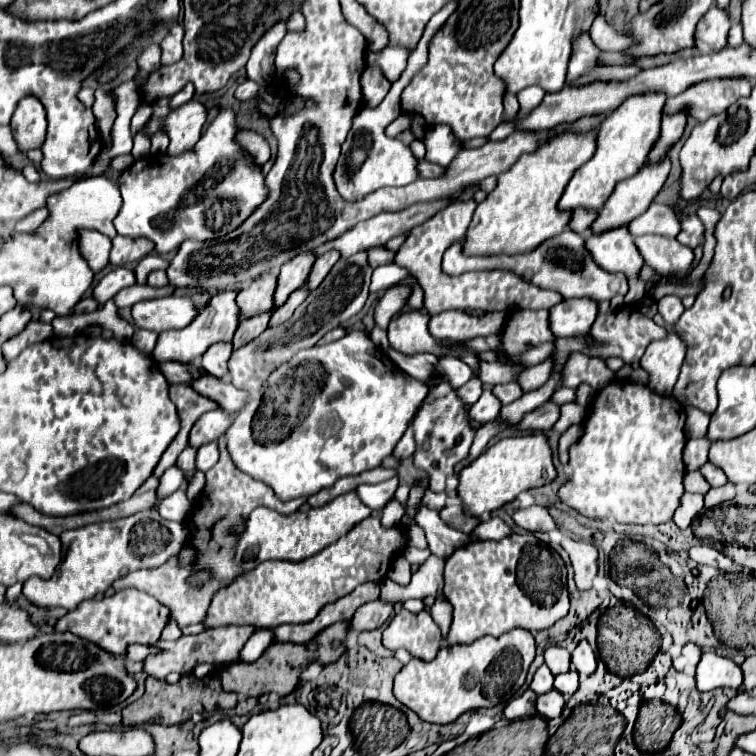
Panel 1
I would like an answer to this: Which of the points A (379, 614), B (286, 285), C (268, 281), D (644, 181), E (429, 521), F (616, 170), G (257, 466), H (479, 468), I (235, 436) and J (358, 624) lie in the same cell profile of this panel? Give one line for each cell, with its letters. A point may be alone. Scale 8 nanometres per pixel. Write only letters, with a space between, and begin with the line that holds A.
A J
B
C
D
E
F
G I
H

